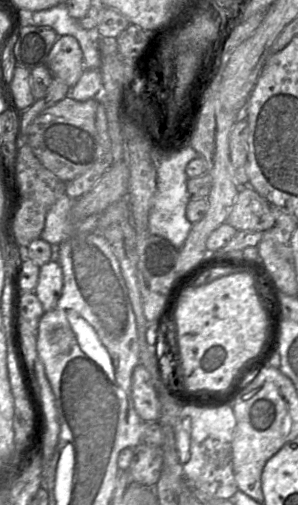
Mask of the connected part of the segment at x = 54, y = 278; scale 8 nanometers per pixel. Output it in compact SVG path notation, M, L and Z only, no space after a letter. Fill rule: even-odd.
M56 259L40 267L39 279L34 290L42 303L44 312L54 309L62 294L63 272Z

